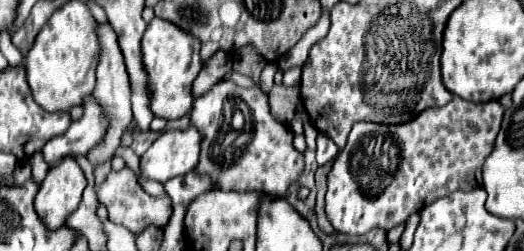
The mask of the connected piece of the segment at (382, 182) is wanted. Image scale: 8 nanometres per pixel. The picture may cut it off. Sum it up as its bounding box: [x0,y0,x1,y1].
[327,95,503,235]

